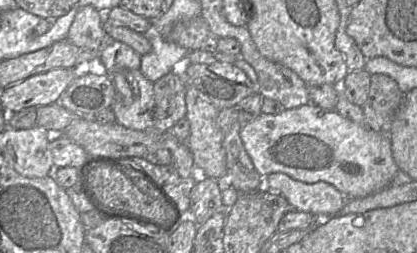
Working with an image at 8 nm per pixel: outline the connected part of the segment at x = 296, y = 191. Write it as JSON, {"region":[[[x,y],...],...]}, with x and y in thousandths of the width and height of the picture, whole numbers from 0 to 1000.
{"region":[[[676,680],[640,692],[633,727],[652,767],[676,771],[700,826],[758,854],[760,877],[813,846],[832,787],[789,723],[731,723]]]}

